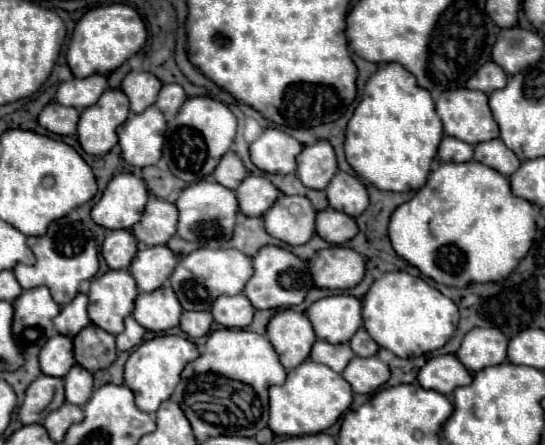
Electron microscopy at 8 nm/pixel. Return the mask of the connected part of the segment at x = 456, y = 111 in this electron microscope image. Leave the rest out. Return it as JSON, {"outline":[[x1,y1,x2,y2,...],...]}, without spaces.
{"outline":[[456,88,456,90,446,90,444,94,440,94,438,102,436,102,436,112,442,118,444,124,444,132,448,136,454,136,462,142,468,144,480,144,486,140,494,140,498,136,498,126,490,114,488,108,488,96,484,92,478,90,468,90,468,88]]}

